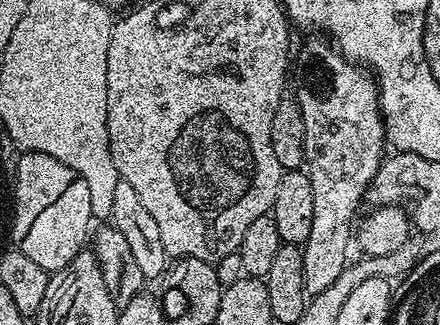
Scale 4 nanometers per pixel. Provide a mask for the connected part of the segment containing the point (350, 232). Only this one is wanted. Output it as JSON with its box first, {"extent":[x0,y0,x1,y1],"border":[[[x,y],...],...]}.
{"extent":[294,41,386,298],"border":[[[308,41],[294,53],[294,99],[302,111],[302,123],[306,126],[303,168],[310,179],[310,187],[314,187],[314,227],[310,227],[310,235],[302,246],[302,283],[309,298],[326,290],[349,264],[348,244],[354,241],[356,208],[360,200],[365,200],[368,187],[386,153],[384,122],[380,116],[380,91],[373,74],[367,68],[349,61],[343,53],[334,51],[333,46],[324,41]]]}

